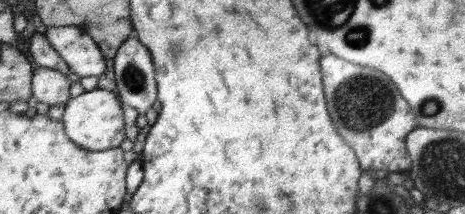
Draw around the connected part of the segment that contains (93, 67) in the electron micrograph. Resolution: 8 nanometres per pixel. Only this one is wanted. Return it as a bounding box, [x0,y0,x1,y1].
[45,26,106,77]

